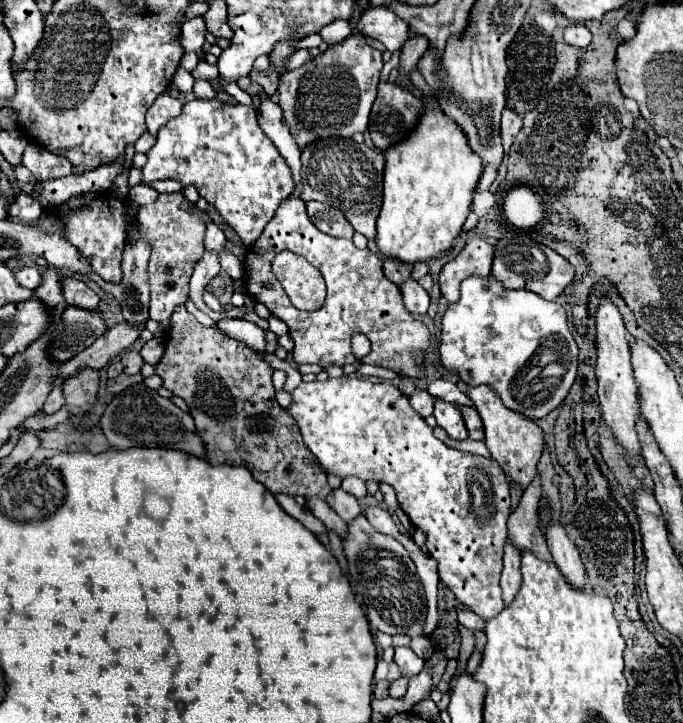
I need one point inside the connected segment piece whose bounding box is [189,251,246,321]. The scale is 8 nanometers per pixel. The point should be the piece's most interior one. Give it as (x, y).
(208, 267)

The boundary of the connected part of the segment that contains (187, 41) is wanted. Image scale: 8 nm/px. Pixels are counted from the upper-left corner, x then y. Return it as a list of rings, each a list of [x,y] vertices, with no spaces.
[[[197,15],[189,21],[183,23],[183,31],[181,31],[181,45],[185,51],[199,51],[205,43],[205,35],[207,35],[207,29],[205,29],[205,21],[203,21],[203,15]]]

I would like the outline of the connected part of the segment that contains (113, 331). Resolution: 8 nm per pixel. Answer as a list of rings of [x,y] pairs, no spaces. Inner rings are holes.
[[[127,321],[115,323],[113,327],[109,327],[105,331],[103,337],[99,337],[99,341],[95,341],[91,347],[83,349],[71,361],[65,361],[61,365],[59,381],[73,375],[75,371],[79,371],[83,367],[93,367],[93,369],[105,367],[109,359],[113,359],[115,355],[119,355],[121,351],[131,347],[143,329],[145,329],[145,325],[129,325]]]

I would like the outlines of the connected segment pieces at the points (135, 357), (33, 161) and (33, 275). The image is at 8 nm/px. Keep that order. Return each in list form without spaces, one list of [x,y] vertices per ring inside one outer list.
[[[127,351],[123,357],[121,357],[121,363],[123,363],[123,371],[129,373],[129,375],[135,375],[139,373],[141,365],[143,365],[143,357],[137,353],[137,351]]]
[[[27,145],[25,153],[23,153],[23,165],[39,179],[55,179],[55,177],[65,177],[73,173],[73,165],[71,161],[67,161],[67,157],[59,157],[59,155],[51,155],[47,149],[43,147],[35,147],[35,145]]]
[[[21,267],[21,269],[15,269],[15,279],[19,279],[19,285],[27,287],[27,289],[37,289],[37,285],[41,283],[41,273],[37,267]]]

